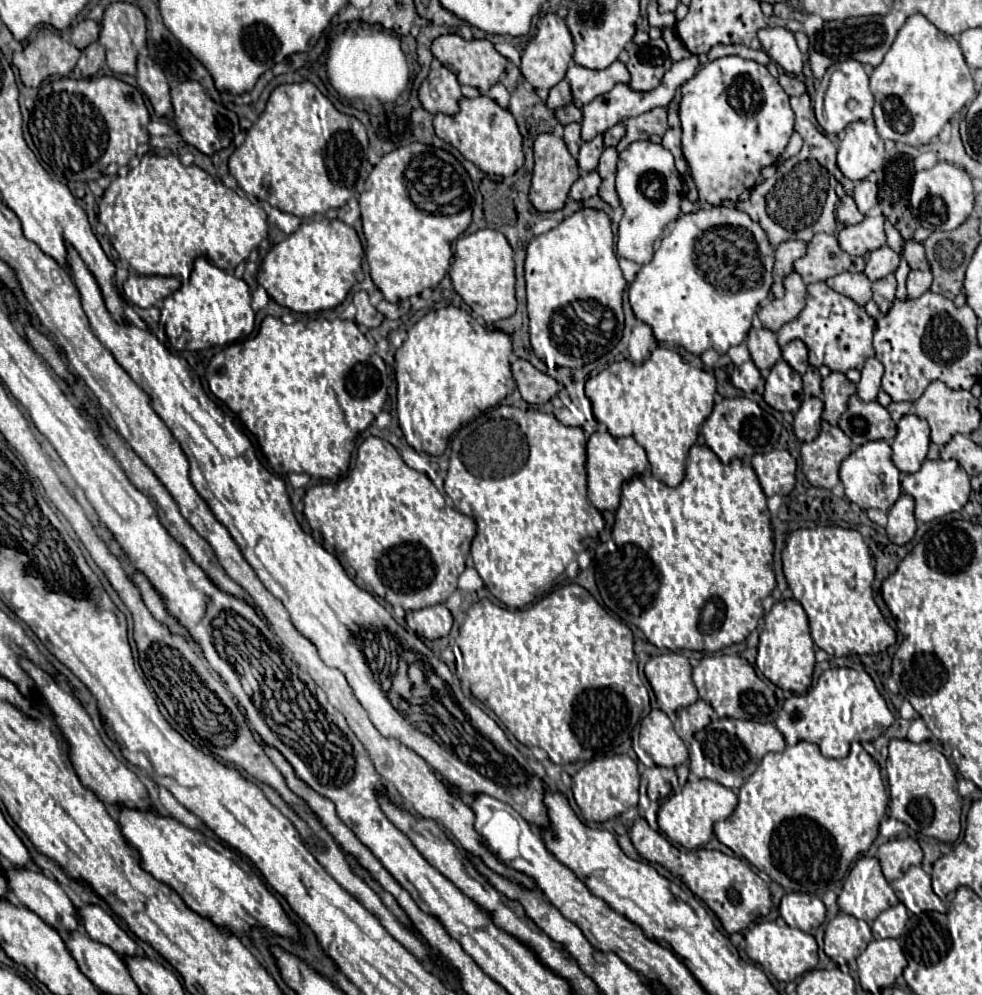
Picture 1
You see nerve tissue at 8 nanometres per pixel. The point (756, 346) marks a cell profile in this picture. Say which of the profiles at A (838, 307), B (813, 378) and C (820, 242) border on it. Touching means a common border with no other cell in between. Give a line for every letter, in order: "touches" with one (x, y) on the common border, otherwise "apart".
A: touches (777, 340)
B: apart
C: apart

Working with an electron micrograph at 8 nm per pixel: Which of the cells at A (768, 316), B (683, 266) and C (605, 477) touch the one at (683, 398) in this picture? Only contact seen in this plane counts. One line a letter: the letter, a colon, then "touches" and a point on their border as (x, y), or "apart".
A: apart
B: touches (664, 344)
C: touches (634, 440)

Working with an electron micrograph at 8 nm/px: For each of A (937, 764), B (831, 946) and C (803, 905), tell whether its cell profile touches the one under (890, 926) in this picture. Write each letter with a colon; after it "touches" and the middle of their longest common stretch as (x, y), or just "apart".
A: apart
B: touches (872, 932)
C: apart

